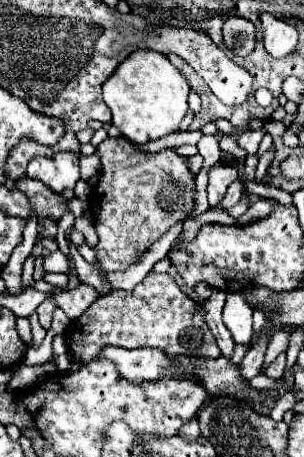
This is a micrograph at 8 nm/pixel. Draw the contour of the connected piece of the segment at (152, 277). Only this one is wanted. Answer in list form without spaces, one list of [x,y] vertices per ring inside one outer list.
[[[150,272],[134,290],[112,290],[102,294],[78,320],[70,322],[64,340],[68,342],[70,356],[80,364],[94,360],[106,346],[150,346],[164,350],[164,354],[170,356],[220,356],[216,338],[204,320],[204,308],[188,298],[170,274],[156,272]]]

